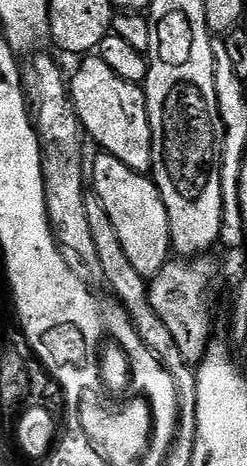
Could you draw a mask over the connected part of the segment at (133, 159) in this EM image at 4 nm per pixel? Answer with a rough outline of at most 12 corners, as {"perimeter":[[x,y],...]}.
{"perimeter":[[97,54],[69,80],[102,151],[153,168],[146,91]]}

